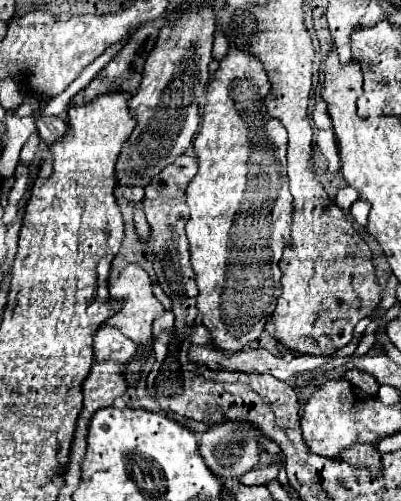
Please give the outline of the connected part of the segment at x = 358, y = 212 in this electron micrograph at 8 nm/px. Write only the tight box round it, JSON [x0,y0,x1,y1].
[351,200,371,230]

